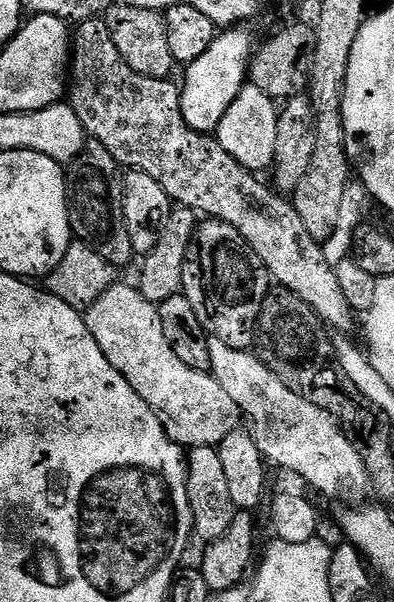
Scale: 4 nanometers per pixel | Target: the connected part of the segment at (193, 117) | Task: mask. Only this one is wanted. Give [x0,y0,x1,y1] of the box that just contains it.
[180,28,255,134]

